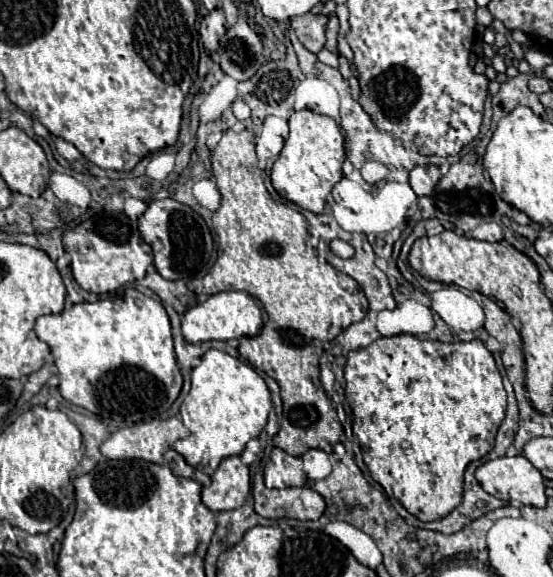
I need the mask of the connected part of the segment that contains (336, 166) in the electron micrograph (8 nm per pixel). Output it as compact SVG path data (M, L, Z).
M295 111L289 117L289 137L271 169L271 183L277 193L301 209L323 213L325 199L333 185L343 177L345 139L335 119L315 111Z

